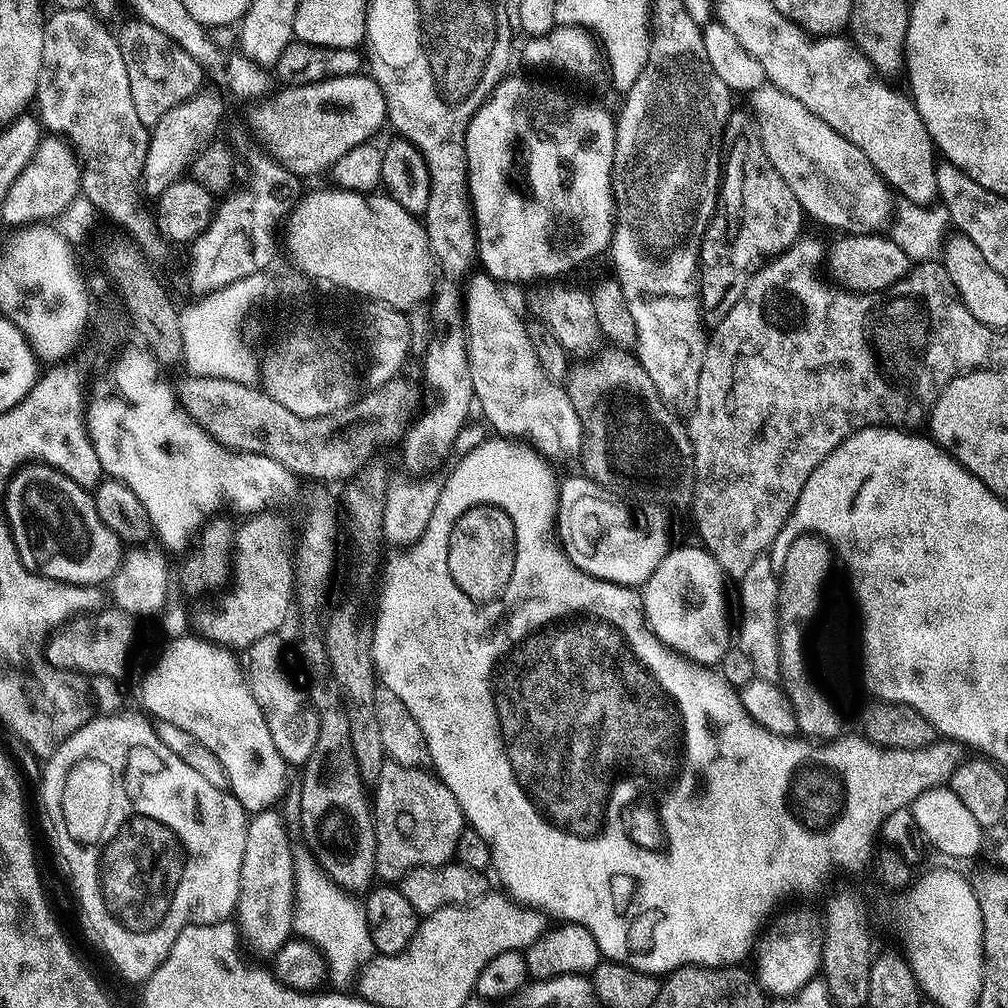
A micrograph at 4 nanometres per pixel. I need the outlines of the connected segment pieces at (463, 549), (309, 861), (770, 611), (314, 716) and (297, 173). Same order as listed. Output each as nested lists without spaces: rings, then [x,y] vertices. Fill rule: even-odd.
[[[476,505],[456,519],[447,543],[447,570],[451,580],[476,603],[499,599],[516,565],[516,535],[513,523],[501,508]]]
[[[300,846],[295,849],[292,853],[292,866],[295,874],[295,888],[296,895],[295,900],[292,903],[292,930],[293,933],[301,940],[309,940],[313,946],[316,947],[317,951],[321,953],[324,957],[324,962],[326,965],[326,976],[330,981],[331,987],[336,990],[344,990],[349,986],[348,983],[353,983],[354,977],[359,973],[360,969],[364,967],[365,964],[368,963],[369,960],[372,959],[374,955],[374,949],[372,946],[372,939],[370,938],[370,930],[368,929],[368,923],[366,922],[366,914],[364,913],[364,905],[361,903],[359,899],[355,895],[349,894],[344,891],[343,888],[338,887],[330,877],[328,877],[324,871],[320,869],[320,864],[315,860],[312,856],[312,853],[308,851],[307,847]]]
[[[771,555],[754,558],[754,563],[746,569],[746,574],[738,582],[740,588],[740,628],[738,624],[738,648],[744,651],[746,659],[752,663],[757,677],[775,681],[780,674],[780,577],[777,565],[772,565]]]
[[[279,635],[258,638],[250,647],[242,652],[242,676],[246,681],[254,702],[264,711],[264,721],[270,730],[270,738],[274,738],[274,746],[278,746],[278,754],[289,766],[302,766],[310,758],[310,750],[314,750],[314,742],[318,742],[318,714],[311,706],[306,706],[306,696],[296,689],[288,668],[284,665],[284,644]]]
[[[368,74],[330,78],[297,88],[284,86],[279,90],[251,105],[248,124],[264,143],[268,151],[265,153],[297,178],[327,173],[346,150],[371,141],[388,118],[384,96]]]

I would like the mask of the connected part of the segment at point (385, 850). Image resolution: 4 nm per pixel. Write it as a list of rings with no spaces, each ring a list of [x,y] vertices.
[[[385,759],[382,774],[374,785],[374,823],[376,826],[376,876],[384,882],[399,882],[412,868],[437,868],[455,857],[458,834],[466,827],[464,812],[458,806],[458,798],[450,794],[440,777],[423,767],[411,768]]]

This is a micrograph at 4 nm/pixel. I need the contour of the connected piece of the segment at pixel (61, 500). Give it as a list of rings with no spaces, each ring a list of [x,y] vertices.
[[[33,462],[14,473],[2,500],[14,546],[26,570],[67,584],[93,586],[107,585],[119,570],[122,541],[98,518],[92,492],[66,474]]]

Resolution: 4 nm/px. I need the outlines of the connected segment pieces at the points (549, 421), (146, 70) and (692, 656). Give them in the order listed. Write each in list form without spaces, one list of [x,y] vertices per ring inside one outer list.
[[[473,273],[467,280],[465,293],[465,331],[468,337],[467,356],[471,386],[478,410],[499,435],[508,438],[528,439],[532,446],[546,458],[570,456],[579,453],[583,432],[578,414],[570,403],[567,389],[552,381],[542,370],[538,356],[530,342],[525,321],[516,314],[509,302],[501,295],[501,285],[488,273]]]
[[[132,18],[129,24],[124,24],[118,31],[122,62],[126,62],[126,78],[130,78],[130,98],[134,98],[134,110],[138,118],[146,125],[153,125],[174,106],[186,102],[191,96],[201,91],[200,84],[206,76],[201,68],[182,46],[178,46],[162,30],[154,30],[146,21]]]
[[[673,547],[658,562],[658,570],[650,574],[650,578],[642,585],[644,598],[644,616],[648,619],[648,627],[666,646],[675,649],[690,660],[709,666],[719,665],[719,660],[734,644],[734,628],[728,625],[728,592],[724,589],[726,575],[718,562],[709,554],[707,548]]]

